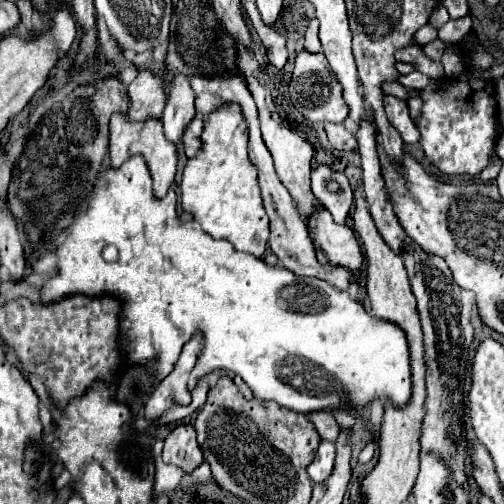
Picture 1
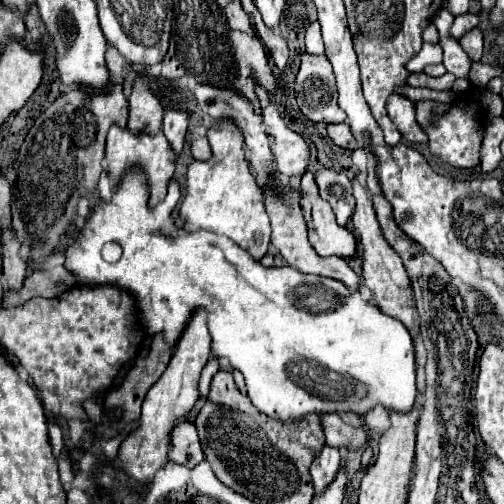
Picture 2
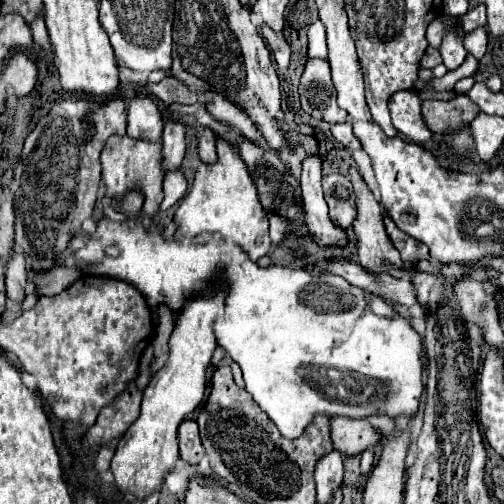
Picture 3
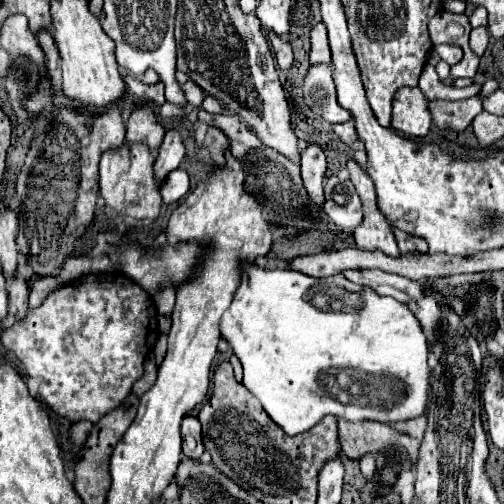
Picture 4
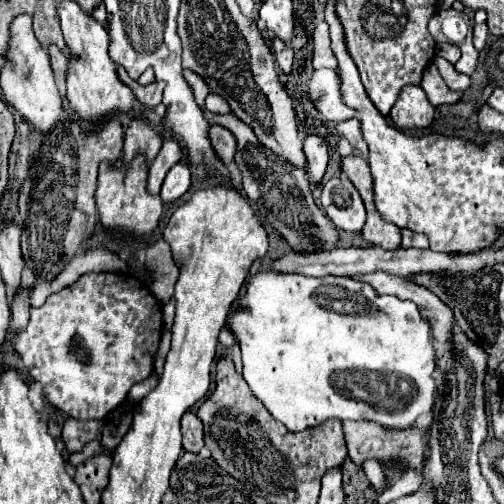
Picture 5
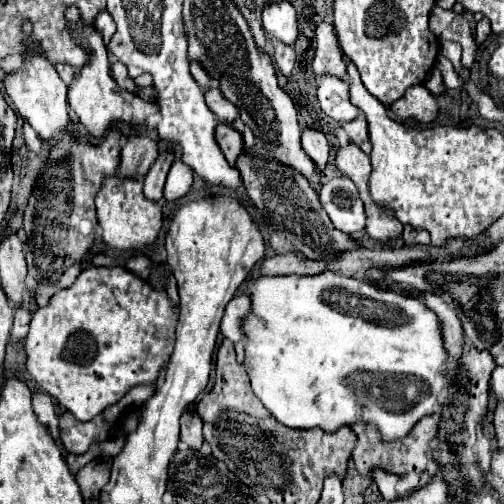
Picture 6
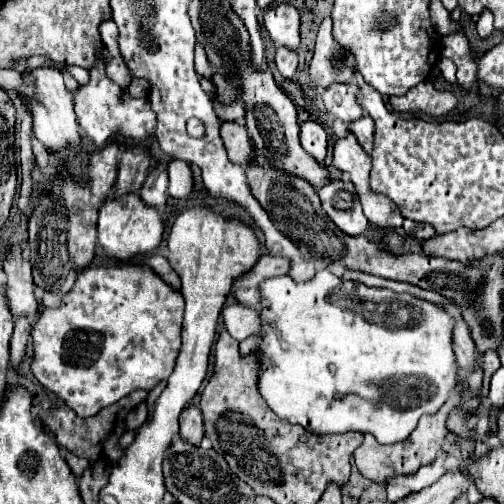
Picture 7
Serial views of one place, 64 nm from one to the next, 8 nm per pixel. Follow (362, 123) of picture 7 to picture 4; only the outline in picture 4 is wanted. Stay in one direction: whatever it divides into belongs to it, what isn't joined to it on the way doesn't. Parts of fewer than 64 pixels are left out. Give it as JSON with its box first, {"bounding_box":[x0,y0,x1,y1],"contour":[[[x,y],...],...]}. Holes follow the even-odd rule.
{"bounding_box":[332,120,364,150],"contour":[[[348,120],[348,122],[344,122],[344,124],[334,124],[332,130],[334,130],[334,132],[340,136],[340,140],[346,142],[352,150],[364,150],[364,144],[358,140],[356,128],[354,128],[352,120]]]}

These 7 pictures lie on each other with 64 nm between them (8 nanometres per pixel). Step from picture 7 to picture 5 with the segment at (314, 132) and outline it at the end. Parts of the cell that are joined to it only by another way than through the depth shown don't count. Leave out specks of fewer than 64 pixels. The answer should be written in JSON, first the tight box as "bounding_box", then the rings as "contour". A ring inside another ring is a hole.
{"bounding_box":[304,136,328,186],"contour":[[[308,136],[304,140],[304,154],[306,154],[304,170],[308,174],[308,182],[320,186],[328,164],[328,150],[324,140],[320,136]]]}

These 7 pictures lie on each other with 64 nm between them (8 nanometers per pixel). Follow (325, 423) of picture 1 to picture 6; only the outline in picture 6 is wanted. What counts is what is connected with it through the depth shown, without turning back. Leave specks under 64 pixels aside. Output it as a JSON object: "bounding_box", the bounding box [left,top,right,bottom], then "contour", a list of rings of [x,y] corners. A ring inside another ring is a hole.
{"bounding_box":[350,414,440,476],"contour":[[[440,414],[426,416],[412,428],[412,432],[408,432],[406,438],[392,440],[392,442],[382,440],[382,436],[374,424],[350,424],[352,432],[358,438],[358,442],[352,450],[352,460],[356,464],[356,470],[364,476],[370,476],[370,470],[374,466],[384,468],[386,472],[424,472],[424,470],[428,470],[430,466],[434,466],[434,452],[438,446],[438,438],[436,438],[438,420],[440,420]]]}

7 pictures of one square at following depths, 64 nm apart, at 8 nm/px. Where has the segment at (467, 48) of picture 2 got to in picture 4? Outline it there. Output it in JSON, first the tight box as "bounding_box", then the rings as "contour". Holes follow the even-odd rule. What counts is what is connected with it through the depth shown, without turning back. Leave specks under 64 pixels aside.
{"bounding_box":[470,26,488,56],"contour":[[[484,26],[474,28],[470,32],[470,48],[474,50],[474,54],[482,56],[486,52],[486,46],[488,46],[488,30]]]}

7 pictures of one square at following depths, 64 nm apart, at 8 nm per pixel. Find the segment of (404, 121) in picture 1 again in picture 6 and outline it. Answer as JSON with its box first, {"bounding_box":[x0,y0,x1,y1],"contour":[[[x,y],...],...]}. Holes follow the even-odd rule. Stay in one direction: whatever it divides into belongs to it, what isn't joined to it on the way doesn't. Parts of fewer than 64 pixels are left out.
{"bounding_box":[390,84,438,124],"contour":[[[420,84],[420,86],[410,86],[406,94],[390,106],[390,110],[394,112],[398,122],[404,122],[406,118],[414,118],[416,122],[430,124],[438,116],[438,102]]]}

